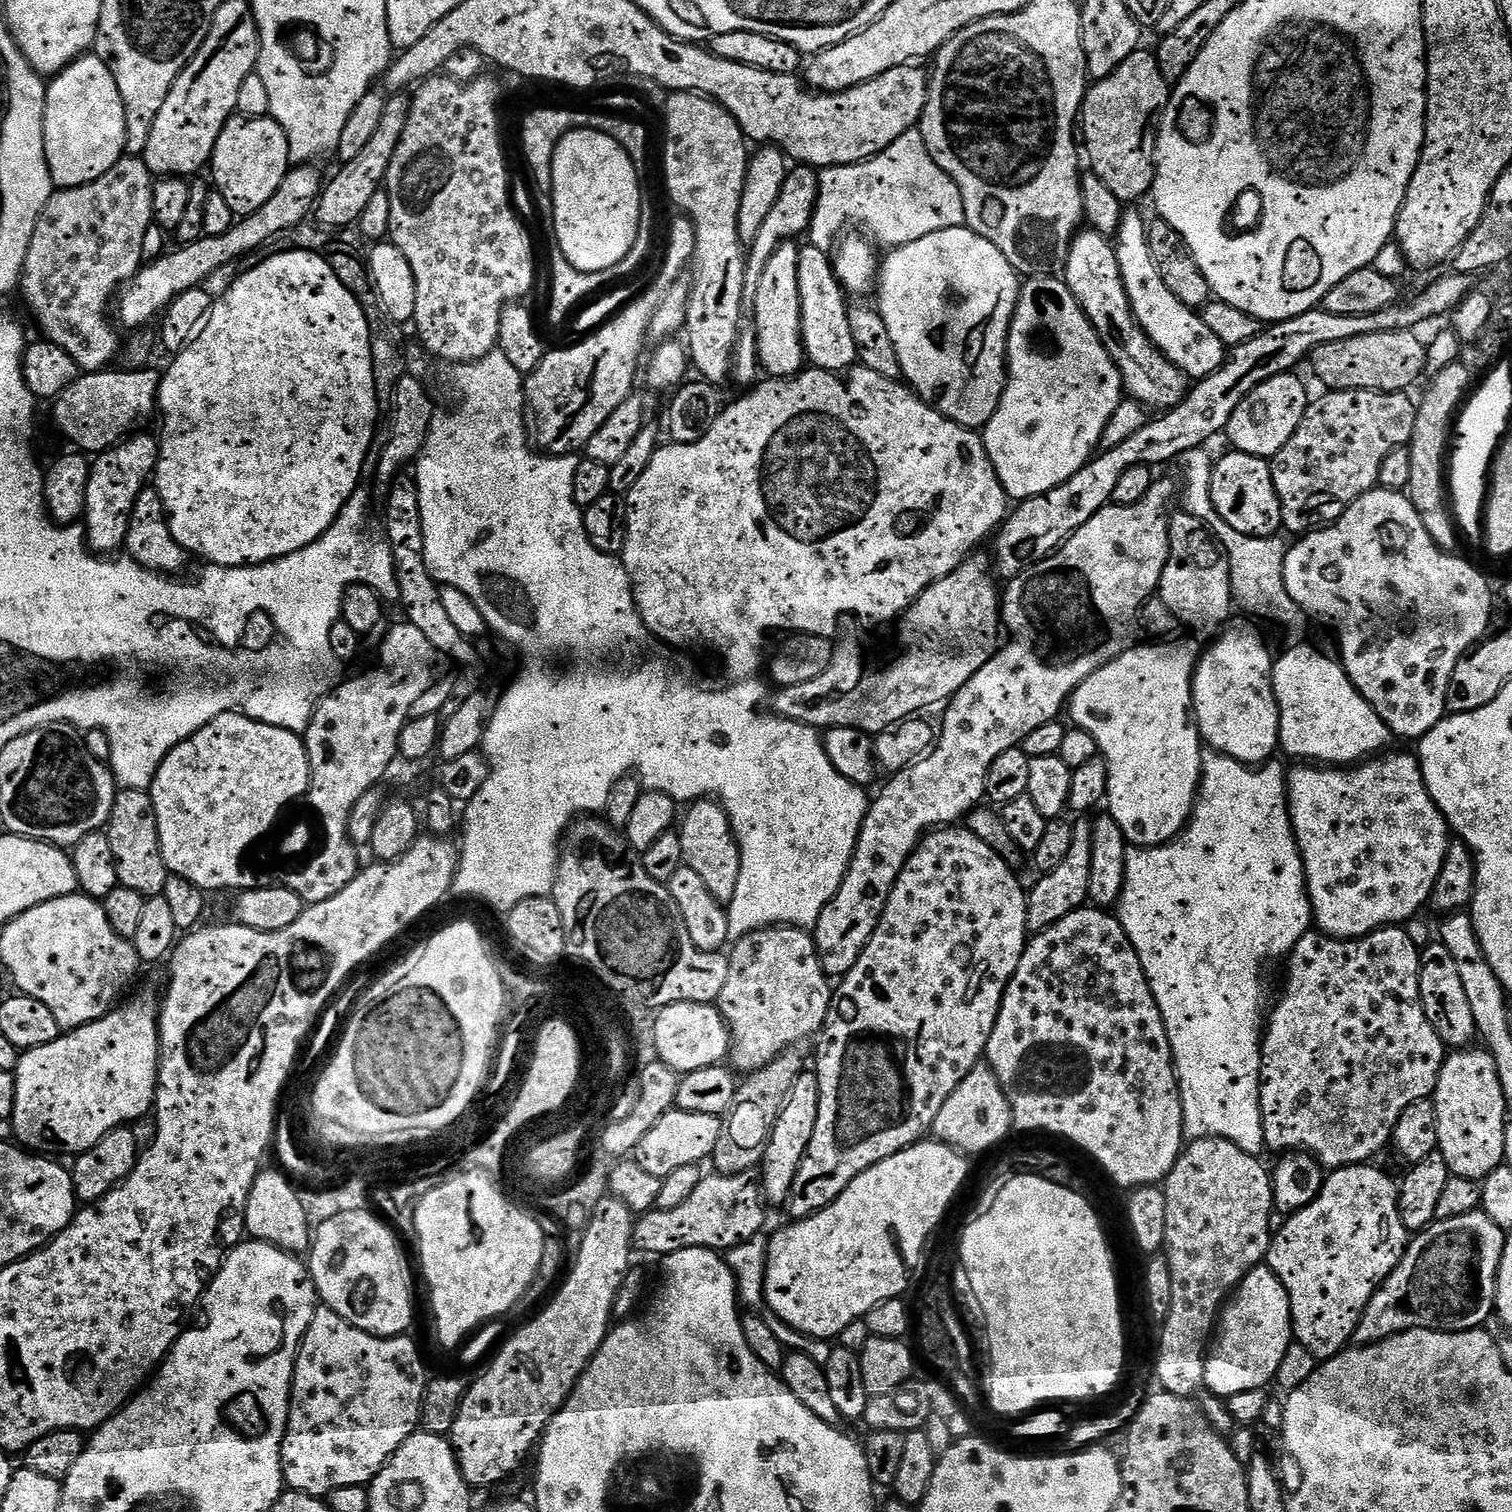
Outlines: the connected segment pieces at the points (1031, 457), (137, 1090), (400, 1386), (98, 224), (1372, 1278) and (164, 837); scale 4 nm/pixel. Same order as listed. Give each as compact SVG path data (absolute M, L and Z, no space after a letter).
M1037 276L1021 287L1012 325L1008 327L1006 367L1008 382L1000 405L994 418L984 425L982 435L986 454L1002 482L1004 493L1019 502L1054 490L1054 486L1066 482L1088 464L1100 448L1108 420L1120 405L1125 390L1118 366L1110 358L1106 346L1102 346L1102 338L1098 338L1063 279L1056 276Z
M144 992L133 1000L127 1000L107 1012L100 1020L65 1031L54 1042L27 1049L21 1055L14 1073L16 1097L10 1123L15 1139L25 1149L36 1154L79 1154L102 1142L110 1130L131 1125L132 1121L153 1111L156 1079L160 1073L158 996L157 993L155 996L152 992Z
M323 1306L317 1307L314 1318L306 1330L306 1334L300 1343L300 1349L296 1351L296 1365L292 1371L292 1399L288 1401L288 1425L284 1431L282 1442L282 1470L284 1471L284 1483L291 1491L305 1492L311 1496L327 1498L331 1492L342 1486L358 1486L371 1484L373 1478L388 1465L389 1460L395 1456L397 1450L417 1431L420 1424L420 1407L424 1397L424 1360L416 1349L416 1344L411 1340L411 1335L403 1336L371 1336L369 1332L358 1330L350 1322L346 1322L334 1310Z
M125 154L106 170L106 174L102 174L102 178L94 178L94 182L86 182L77 188L53 191L34 226L24 272L20 275L19 291L24 291L24 300L37 326L48 335L45 337L54 338L85 373L107 369L111 365L108 363L121 355L122 340L120 344L117 325L114 320L112 325L108 317L108 299L112 295L113 299L128 281L133 280L144 264L142 242L147 228L154 224L153 183L152 171L143 158Z
M1371 1163L1367 1164L1351 1164L1345 1168L1337 1168L1327 1173L1324 1181L1324 1189L1318 1194L1318 1198L1314 1198L1314 1202L1310 1202L1310 1206L1306 1206L1302 1210L1291 1213L1287 1217L1288 1220L1284 1225L1275 1229L1272 1237L1272 1245L1268 1247L1268 1255L1266 1257L1267 1267L1272 1269L1272 1273L1276 1275L1282 1282L1282 1286L1286 1286L1286 1294L1290 1298L1290 1310L1292 1311L1292 1335L1295 1343L1306 1346L1306 1350L1310 1350L1310 1354L1314 1354L1317 1361L1323 1362L1329 1360L1331 1356L1336 1356L1349 1347L1350 1341L1355 1337L1356 1327L1362 1318L1362 1314L1366 1310L1366 1306L1370 1302L1370 1298L1375 1294L1377 1288L1384 1283L1384 1279L1393 1272L1398 1266L1398 1262L1404 1256L1404 1249L1410 1243L1410 1234L1402 1226L1402 1218L1398 1210L1398 1184L1394 1179L1391 1180L1386 1173L1380 1168L1372 1168Z
M227 712L218 718L214 718L202 730L198 730L190 738L183 740L177 748L172 748L168 757L158 766L156 777L151 786L152 801L154 802L154 814L158 818L158 838L162 846L162 858L166 862L169 873L173 876L187 878L189 882L194 882L194 886L203 888L205 893L220 892L223 888L236 888L240 890L244 884L244 855L248 852L248 847L255 840L260 840L276 824L276 819L280 816L280 811L287 804L296 804L300 796L308 791L308 783L312 781L312 771L308 761L308 751L303 739L297 733L290 730L282 730L278 726L264 724L260 720L252 720L245 716L243 712Z

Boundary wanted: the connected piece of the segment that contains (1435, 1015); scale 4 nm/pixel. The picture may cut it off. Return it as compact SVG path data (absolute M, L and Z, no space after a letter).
M1439 942L1428 944L1421 951L1420 997L1426 1018L1430 1018L1430 1026L1434 1026L1438 1038L1442 1038L1449 1049L1463 1050L1477 1039L1474 1013L1470 1010L1466 993L1462 991L1462 977L1458 975L1458 966L1454 963L1450 950L1446 950L1446 946Z

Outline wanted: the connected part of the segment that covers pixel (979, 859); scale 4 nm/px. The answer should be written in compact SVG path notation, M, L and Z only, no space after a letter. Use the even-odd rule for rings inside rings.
M945 826L929 832L912 852L894 882L894 890L890 890L890 898L882 910L882 918L870 942L866 942L866 950L862 950L858 962L854 962L852 969L835 985L828 1017L815 1041L817 1044L814 1071L818 1078L818 1122L814 1126L814 1138L810 1138L810 1146L802 1158L802 1166L798 1166L798 1178L794 1178L794 1186L790 1190L790 1198L786 1205L786 1211L792 1220L804 1220L807 1216L822 1211L838 1198L838 1194L842 1194L842 1190L846 1190L846 1186L850 1186L850 1182L854 1182L854 1178L858 1178L858 1174L898 1154L903 1148L917 1143L936 1121L938 1110L942 1110L942 1102L946 1102L946 1098L954 1094L962 1078L966 1078L966 1074L970 1074L970 1070L974 1070L977 1064L981 1063L988 1050L994 1022L1000 1013L1004 992L1014 970L1018 970L1024 946L1030 939L1026 922L1028 897L1026 888L1020 885L1016 875L1004 857L999 856L989 844L982 842L982 838L978 838L964 826Z

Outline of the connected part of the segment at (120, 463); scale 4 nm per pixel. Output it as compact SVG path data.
M140 435L125 439L107 452L99 453L91 461L92 473L86 486L82 527L86 533L86 543L93 553L116 554L112 552L118 551L119 548L121 551L125 547L134 502L153 479L156 459L160 457L160 445L155 435Z

